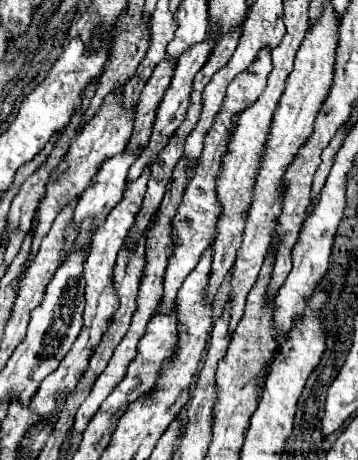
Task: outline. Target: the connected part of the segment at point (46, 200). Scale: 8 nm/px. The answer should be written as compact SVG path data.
M122 93L106 97L104 105L94 115L94 119L88 121L82 127L82 131L76 135L76 139L72 141L66 157L62 157L58 167L50 171L46 191L44 191L44 195L38 201L38 207L36 207L36 221L32 225L32 249L30 249L30 255L24 263L24 271L28 269L30 261L34 261L34 253L38 253L38 245L42 243L42 237L46 237L46 233L50 231L50 225L54 223L58 213L70 201L80 197L94 183L94 175L98 173L102 161L108 161L110 157L124 151L126 141L130 139L130 133L132 133L132 119L134 119L134 109L122 109Z

